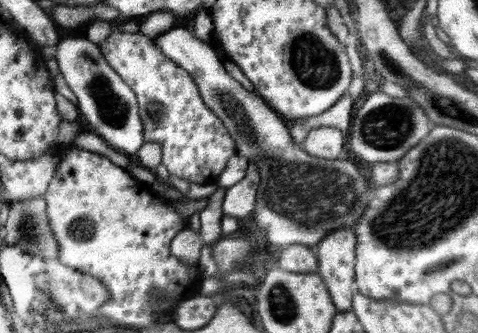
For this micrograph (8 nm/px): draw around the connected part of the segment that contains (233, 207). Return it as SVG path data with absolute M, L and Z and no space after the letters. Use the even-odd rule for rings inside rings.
M251 161L241 182L226 188L222 201L223 216L227 214L243 220L252 218L259 183L261 183L260 172L257 165Z

